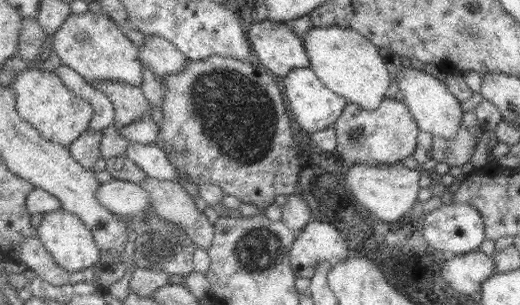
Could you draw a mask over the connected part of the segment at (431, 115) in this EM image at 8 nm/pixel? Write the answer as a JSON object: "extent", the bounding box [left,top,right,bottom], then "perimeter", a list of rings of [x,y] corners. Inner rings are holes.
{"extent":[393,66,465,139],"perimeter":[[[410,66],[402,68],[393,76],[393,84],[393,94],[408,105],[419,130],[427,131],[434,137],[449,139],[458,134],[465,110],[463,104],[449,91],[445,82]]]}

